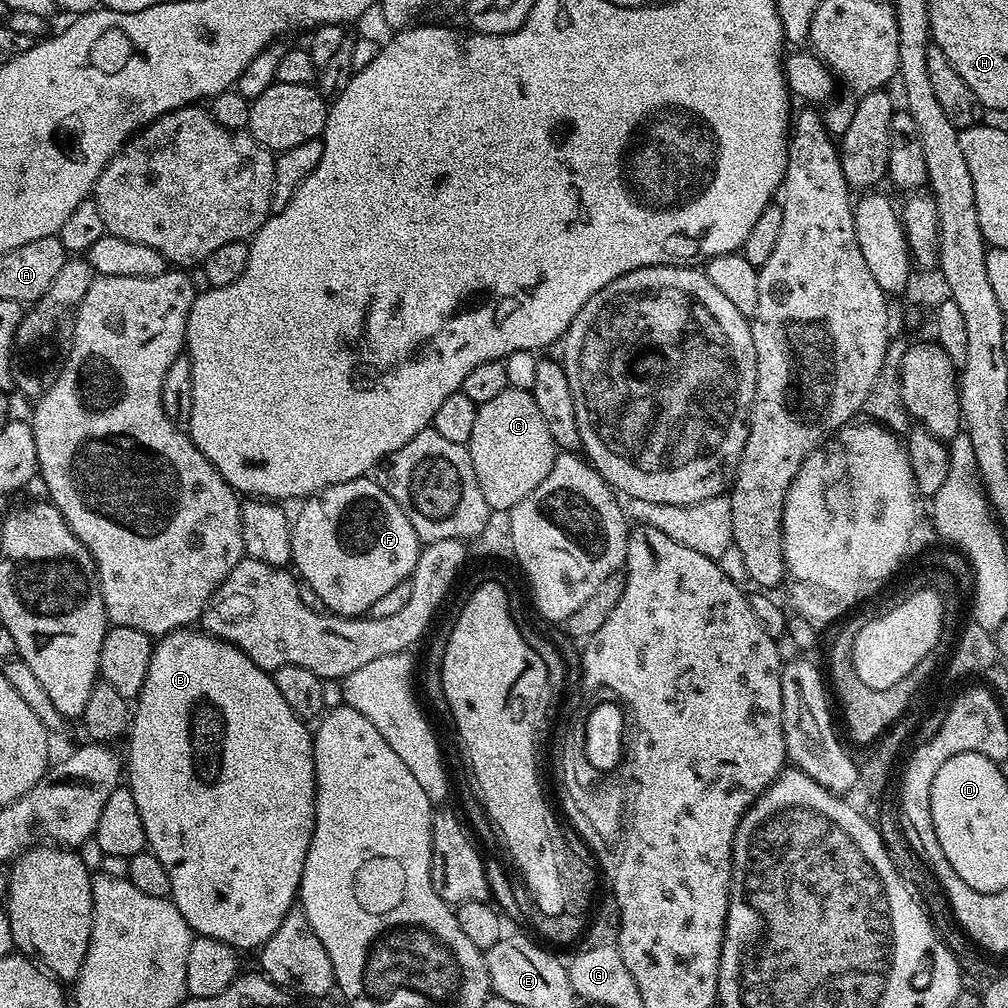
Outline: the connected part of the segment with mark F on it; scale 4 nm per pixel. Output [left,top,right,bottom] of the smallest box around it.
[292,476,422,618]

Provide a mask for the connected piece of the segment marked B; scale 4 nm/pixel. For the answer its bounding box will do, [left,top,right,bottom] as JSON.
[126,626,316,950]

